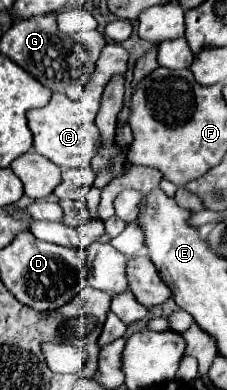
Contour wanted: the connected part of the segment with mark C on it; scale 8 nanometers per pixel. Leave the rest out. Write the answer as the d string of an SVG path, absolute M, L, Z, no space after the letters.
M106 43L102 53L100 53L100 57L98 57L98 61L96 61L94 73L88 79L88 85L84 85L84 93L82 93L80 101L72 101L72 99L64 97L64 93L54 93L46 107L30 109L28 111L28 125L30 125L30 131L34 135L34 148L32 147L30 151L36 151L36 153L44 155L46 159L50 159L52 163L56 163L60 167L60 183L62 183L62 171L64 169L68 169L68 167L88 169L90 167L90 159L98 153L98 139L100 139L100 135L98 135L98 129L94 125L94 117L98 113L102 91L108 85L108 81L112 81L114 75L126 75L126 69L128 69L128 51L122 45L118 45L118 43Z

